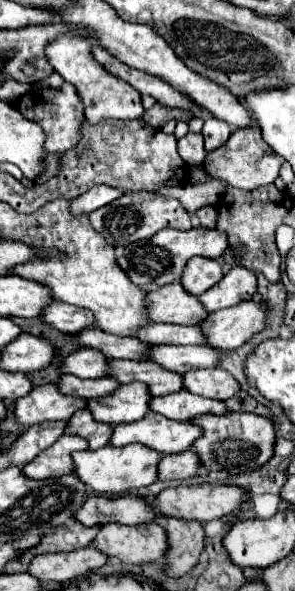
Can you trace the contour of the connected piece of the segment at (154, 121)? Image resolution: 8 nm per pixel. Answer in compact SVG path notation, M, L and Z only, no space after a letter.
M156 103L152 109L148 109L144 113L144 121L152 127L162 127L166 121L170 119L176 119L176 121L188 121L190 117L194 117L192 111L186 111L186 109L172 109L172 107L164 107L160 103Z

